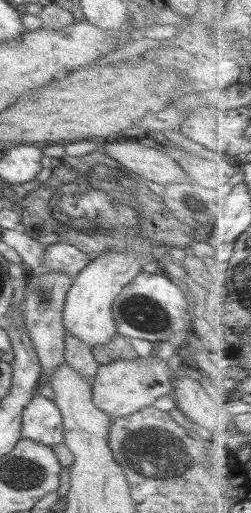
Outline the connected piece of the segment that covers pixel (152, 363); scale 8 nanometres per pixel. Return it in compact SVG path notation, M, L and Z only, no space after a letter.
M154 353L135 360L112 360L97 367L90 383L92 403L109 418L127 416L152 404L161 396L172 393L166 360Z

